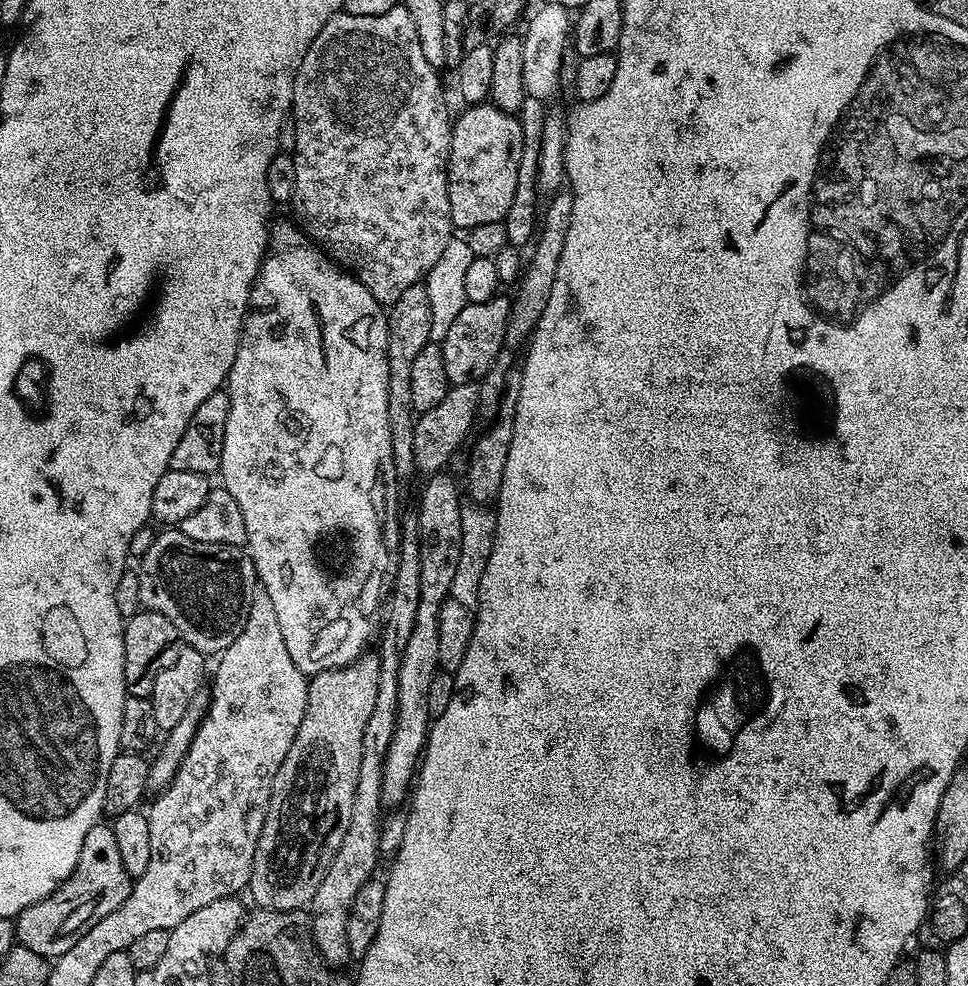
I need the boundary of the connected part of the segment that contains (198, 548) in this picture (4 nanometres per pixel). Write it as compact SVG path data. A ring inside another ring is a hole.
M160 530L154 542L150 542L150 550L139 557L138 564L136 577L141 605L147 611L170 618L187 647L205 654L219 654L242 634L252 595L258 587L256 565L243 547L194 542L194 538L186 538L179 530Z

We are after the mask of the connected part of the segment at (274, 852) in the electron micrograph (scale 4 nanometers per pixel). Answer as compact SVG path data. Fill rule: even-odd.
M368 650L353 664L341 668L327 668L325 672L317 672L309 679L306 714L302 714L302 726L298 726L298 734L294 734L294 742L290 742L290 750L286 750L286 758L282 758L272 779L272 793L266 810L266 822L262 822L262 834L258 834L258 846L254 850L254 866L248 879L247 891L252 892L253 905L256 908L269 908L279 912L303 909L311 905L314 890L318 890L318 882L326 878L326 870L330 862L334 862L334 854L338 854L338 846L342 846L342 838L346 838L346 826L350 826L350 810L354 806L354 786L358 786L358 770L362 766L362 734L366 734L366 722L370 722L370 713L374 711L374 698L378 698L379 669L379 655L375 651Z

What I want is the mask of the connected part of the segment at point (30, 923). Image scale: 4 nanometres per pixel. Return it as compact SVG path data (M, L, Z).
M111 823L95 824L86 833L86 839L82 841L82 854L78 854L78 862L75 870L70 874L70 878L61 882L49 896L34 902L34 906L22 910L19 916L15 917L16 939L22 946L34 950L34 954L45 958L55 958L66 954L66 950L70 950L70 946L74 946L74 942L81 940L90 930L90 926L94 926L99 920L106 918L106 914L118 910L118 906L122 906L122 902L126 902L133 883L133 877L128 875L126 866L122 866L122 858L116 839L114 839Z

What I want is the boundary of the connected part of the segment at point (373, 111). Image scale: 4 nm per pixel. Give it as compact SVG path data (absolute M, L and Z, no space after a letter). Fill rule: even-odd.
M397 6L386 10L386 14L377 16L355 16L343 10L331 16L322 26L322 30L318 30L314 42L310 42L306 54L300 59L294 78L290 120L297 126L297 146L296 151L291 153L296 183L290 201L290 209L292 208L293 212L291 215L304 235L320 245L337 264L346 266L347 271L370 290L372 297L381 306L392 305L398 294L402 294L402 290L421 283L454 236L448 197L448 151L452 137L452 120L450 115L448 116L448 104L444 101L444 88L440 85L439 74L440 72L432 67L422 54L414 18L409 10Z

